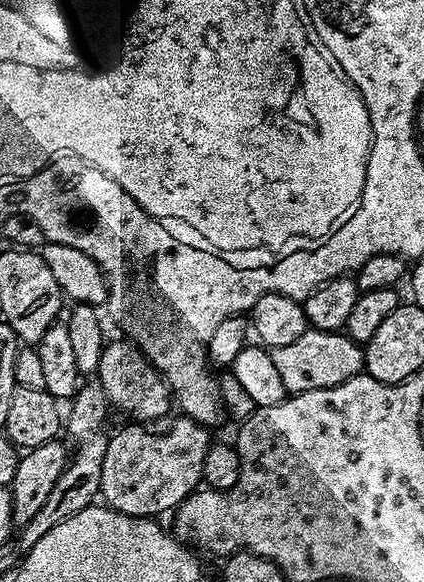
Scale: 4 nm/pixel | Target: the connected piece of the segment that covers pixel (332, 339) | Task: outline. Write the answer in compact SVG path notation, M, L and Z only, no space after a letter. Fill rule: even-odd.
M312 330L309 337L293 341L289 345L270 348L269 354L277 373L281 373L281 381L285 381L285 389L291 395L300 395L313 389L329 389L349 381L355 375L364 370L363 365L364 348L355 343L345 333L328 333L326 331Z

